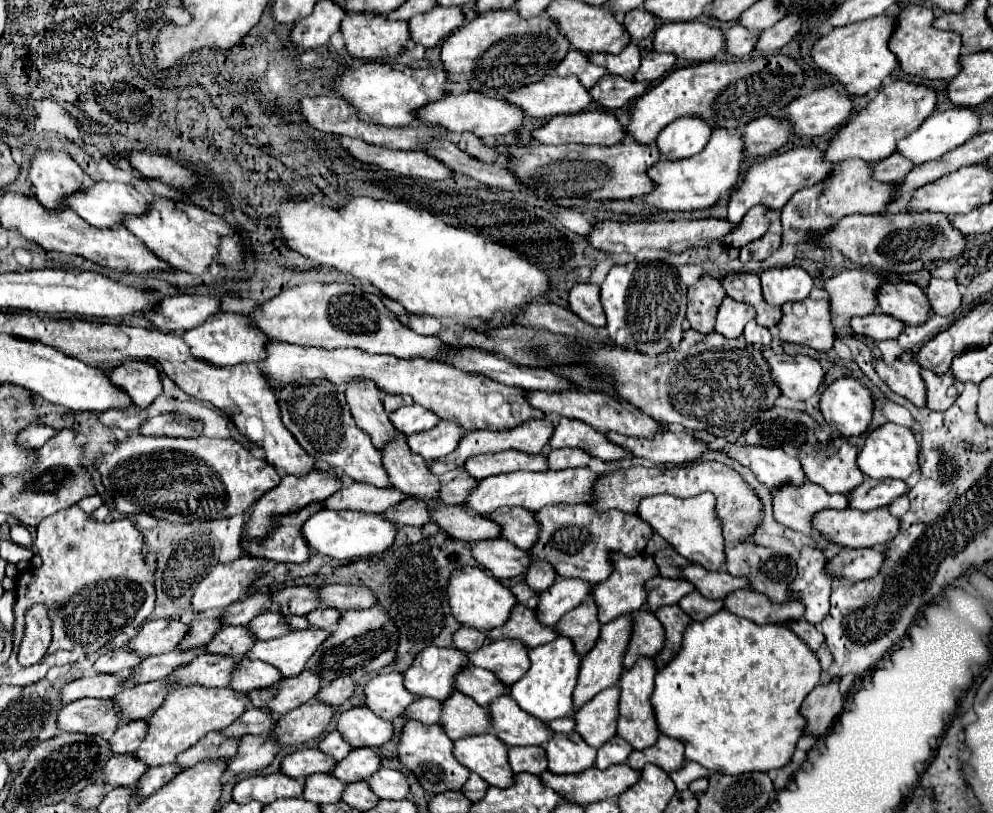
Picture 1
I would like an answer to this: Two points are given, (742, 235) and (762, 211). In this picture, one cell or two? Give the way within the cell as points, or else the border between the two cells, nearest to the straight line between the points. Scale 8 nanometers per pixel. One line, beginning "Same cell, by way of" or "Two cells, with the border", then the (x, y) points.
Same cell, by way of (750, 221)

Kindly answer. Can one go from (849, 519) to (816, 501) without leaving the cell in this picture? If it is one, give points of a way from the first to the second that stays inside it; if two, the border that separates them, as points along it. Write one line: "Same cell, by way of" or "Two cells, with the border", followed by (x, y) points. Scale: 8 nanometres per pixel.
Two cells, with the border (841, 549), (835, 542), (828, 540), (814, 526), (813, 521), (814, 516), (818, 512), (823, 512), (827, 509), (840, 511), (849, 507)

